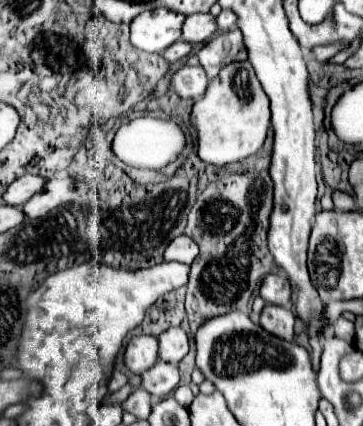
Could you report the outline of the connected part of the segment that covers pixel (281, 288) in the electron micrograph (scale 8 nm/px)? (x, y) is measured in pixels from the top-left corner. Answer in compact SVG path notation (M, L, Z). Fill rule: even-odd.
M272 273L272 275L264 277L262 287L260 287L260 295L270 305L282 305L282 307L290 307L292 305L292 301L290 301L292 287L290 287L288 277L284 277L284 275Z

